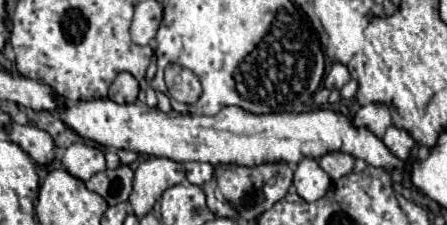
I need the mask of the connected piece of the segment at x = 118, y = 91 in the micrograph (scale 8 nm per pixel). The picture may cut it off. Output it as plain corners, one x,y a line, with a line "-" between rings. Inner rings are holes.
119,73
109,87
109,99
117,103
135,103
137,93
139,93
139,85
131,73

